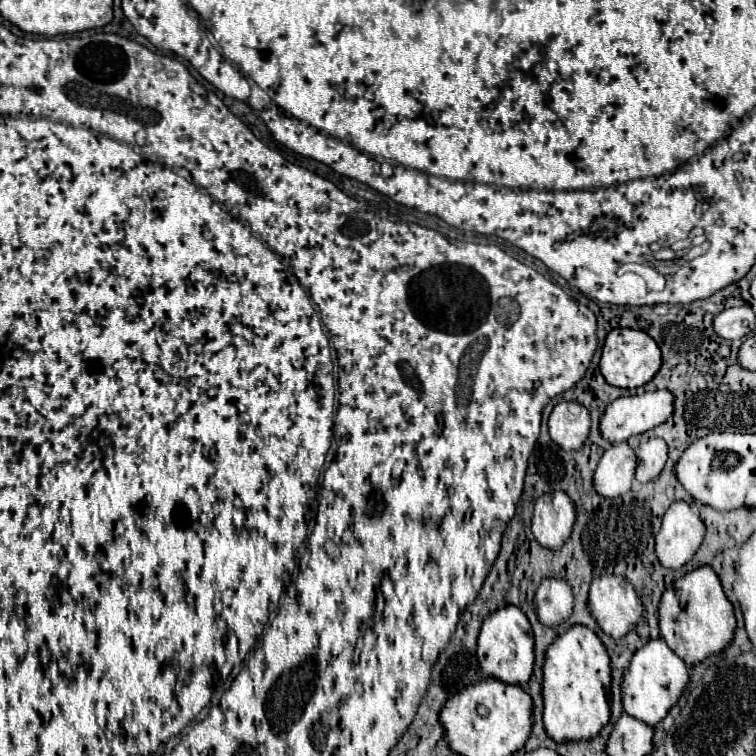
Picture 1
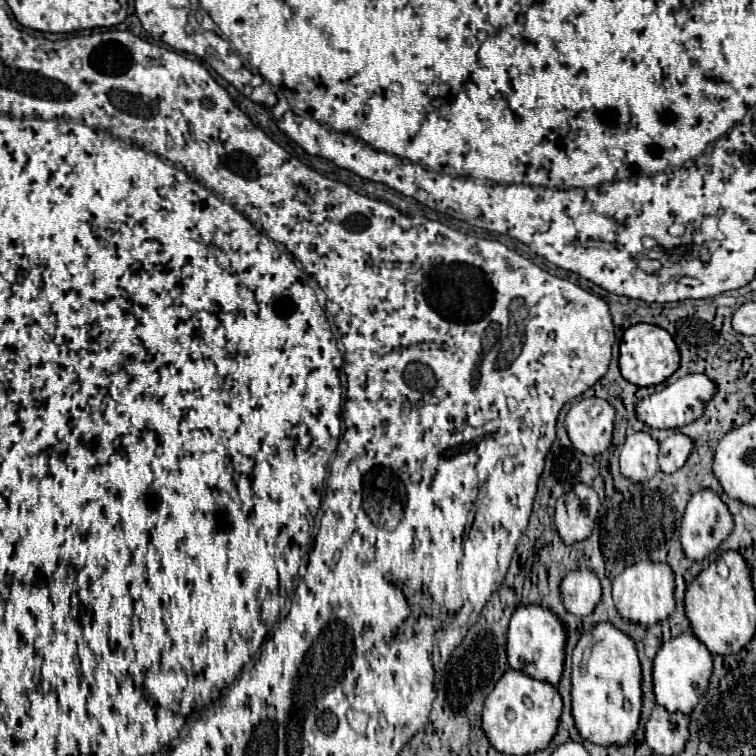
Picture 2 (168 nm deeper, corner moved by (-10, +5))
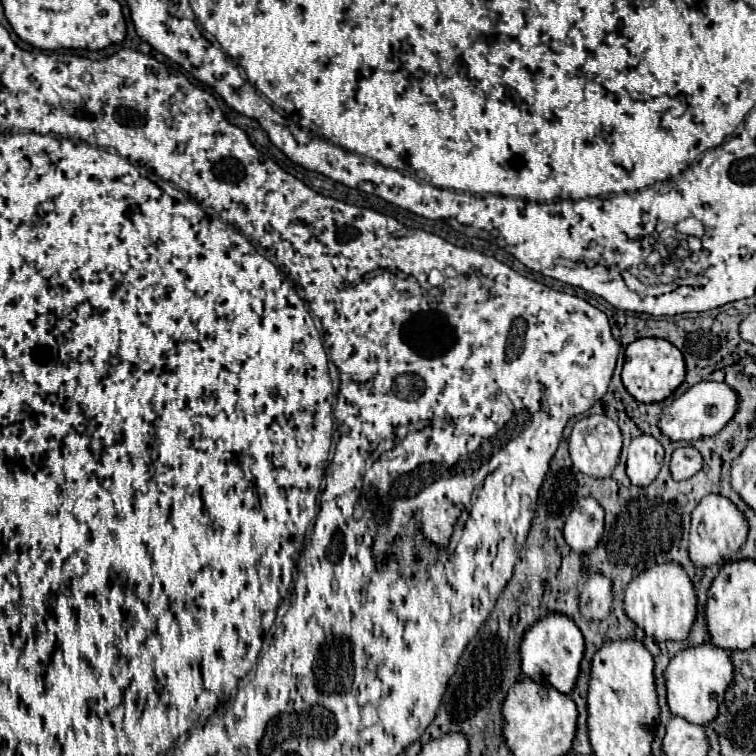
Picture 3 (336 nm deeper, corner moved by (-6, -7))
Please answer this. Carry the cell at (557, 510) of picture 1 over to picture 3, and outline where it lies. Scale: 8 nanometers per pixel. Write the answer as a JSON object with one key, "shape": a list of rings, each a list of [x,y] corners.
{"shape":[[[595,498],[579,500],[565,522],[563,536],[575,552],[591,552],[599,544],[605,526],[605,512]]]}

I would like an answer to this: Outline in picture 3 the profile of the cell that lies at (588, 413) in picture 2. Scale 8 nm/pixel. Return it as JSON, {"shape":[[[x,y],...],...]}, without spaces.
{"shape":[[[605,414],[581,418],[573,426],[571,436],[569,436],[569,454],[571,454],[575,468],[587,476],[593,476],[593,478],[607,478],[613,474],[615,466],[619,464],[621,446],[623,446],[623,434],[619,440],[619,426]]]}

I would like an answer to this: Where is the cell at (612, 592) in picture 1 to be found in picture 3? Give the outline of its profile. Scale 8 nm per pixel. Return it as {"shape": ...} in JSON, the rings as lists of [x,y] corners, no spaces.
{"shape":[[[667,562],[653,566],[631,580],[625,588],[625,614],[657,640],[685,640],[697,616],[697,592],[681,564]]]}

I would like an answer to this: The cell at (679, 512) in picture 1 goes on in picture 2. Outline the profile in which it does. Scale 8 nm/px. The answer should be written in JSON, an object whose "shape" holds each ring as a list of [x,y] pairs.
{"shape":[[[699,490],[691,496],[687,502],[683,520],[681,520],[681,546],[689,560],[703,560],[711,552],[717,550],[717,546],[731,534],[733,520],[727,510],[727,506],[721,502],[721,498],[711,490]]]}

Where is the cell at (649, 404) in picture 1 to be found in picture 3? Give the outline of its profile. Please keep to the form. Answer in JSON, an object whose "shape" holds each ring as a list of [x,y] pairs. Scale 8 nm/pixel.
{"shape":[[[699,382],[693,388],[689,388],[681,398],[673,400],[669,408],[663,410],[659,428],[665,436],[671,440],[699,440],[719,434],[729,422],[731,416],[735,416],[735,408],[739,406],[739,394],[725,382]]]}

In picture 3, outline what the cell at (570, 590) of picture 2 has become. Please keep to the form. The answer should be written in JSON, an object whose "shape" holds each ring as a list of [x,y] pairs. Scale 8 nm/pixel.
{"shape":[[[591,574],[581,586],[581,614],[587,620],[603,620],[613,606],[613,582],[609,576]]]}

